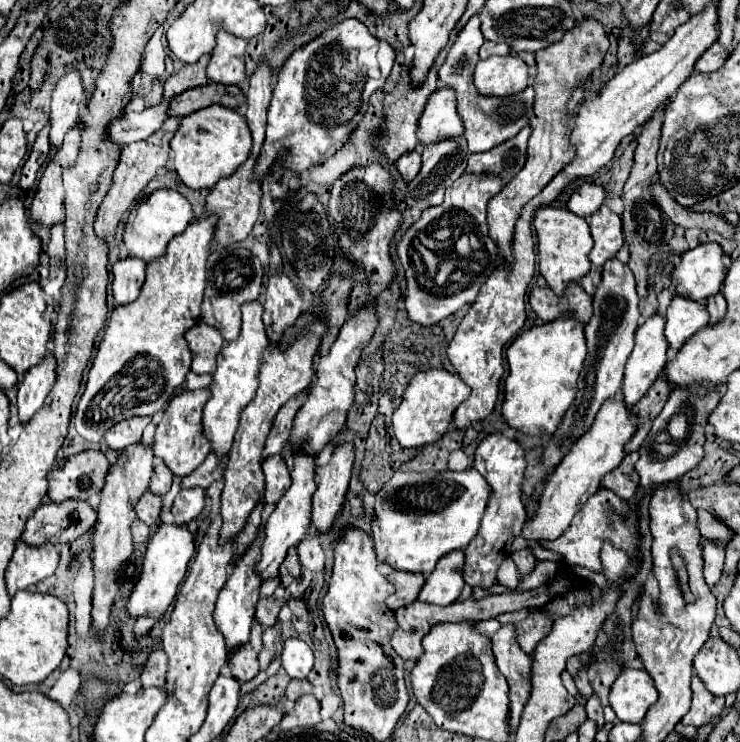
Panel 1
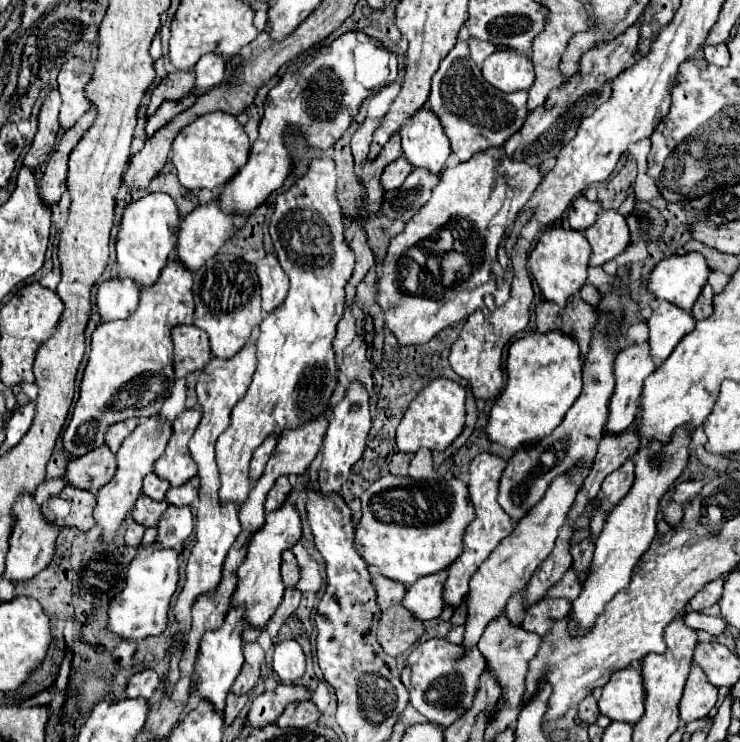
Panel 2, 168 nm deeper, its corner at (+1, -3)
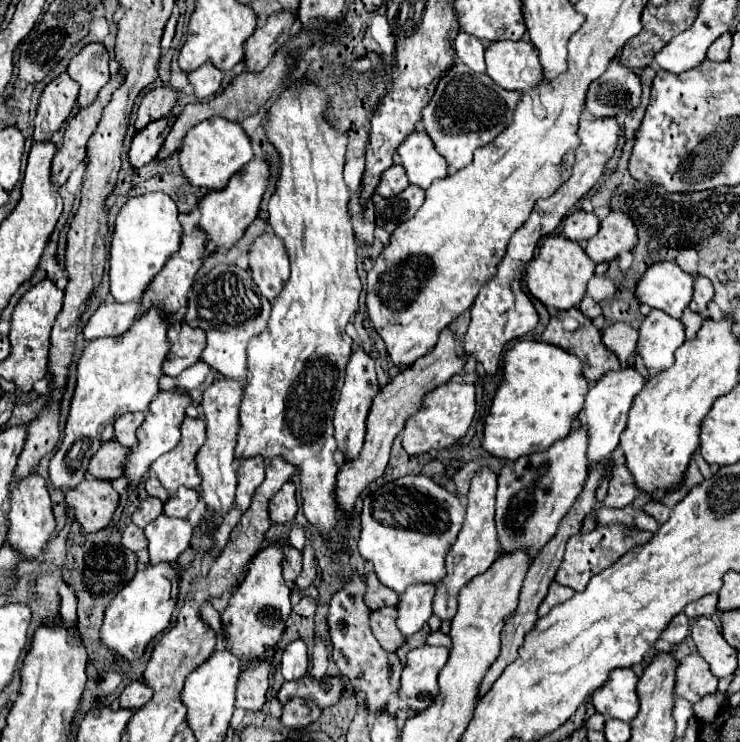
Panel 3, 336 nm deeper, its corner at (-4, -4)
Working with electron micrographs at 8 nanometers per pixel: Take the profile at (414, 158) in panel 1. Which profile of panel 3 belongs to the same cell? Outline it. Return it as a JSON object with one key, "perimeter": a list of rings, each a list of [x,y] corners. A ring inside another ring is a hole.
{"perimeter":[[[395,164],[381,174],[381,182],[377,186],[377,192],[383,198],[391,198],[395,194],[401,194],[407,186],[409,186],[409,180],[407,180],[407,174],[403,172],[403,166]]]}

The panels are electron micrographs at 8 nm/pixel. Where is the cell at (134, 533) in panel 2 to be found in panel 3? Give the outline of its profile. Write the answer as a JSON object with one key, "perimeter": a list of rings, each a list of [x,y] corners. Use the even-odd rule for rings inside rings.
{"perimeter":[[[129,524],[123,532],[123,546],[127,550],[133,550],[133,552],[139,552],[139,550],[145,550],[147,548],[147,538],[145,538],[145,532],[135,526],[135,524]]]}

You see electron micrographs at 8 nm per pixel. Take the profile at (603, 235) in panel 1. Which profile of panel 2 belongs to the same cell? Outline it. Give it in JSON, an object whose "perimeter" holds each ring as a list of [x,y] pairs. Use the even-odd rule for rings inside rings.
{"perimeter":[[[602,211],[596,223],[584,231],[584,235],[592,247],[590,265],[602,265],[614,259],[630,243],[626,219],[618,211]]]}

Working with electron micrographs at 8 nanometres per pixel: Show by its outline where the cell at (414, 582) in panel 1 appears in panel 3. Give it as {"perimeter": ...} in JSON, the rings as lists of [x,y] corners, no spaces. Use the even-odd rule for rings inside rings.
{"perimeter":[[[369,572],[367,578],[367,594],[365,594],[365,604],[375,610],[375,608],[385,608],[385,606],[397,606],[399,604],[399,594],[387,586],[383,586],[375,572]]]}

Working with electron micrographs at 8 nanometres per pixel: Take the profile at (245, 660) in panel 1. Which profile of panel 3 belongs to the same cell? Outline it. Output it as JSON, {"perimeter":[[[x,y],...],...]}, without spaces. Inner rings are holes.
{"perimeter":[[[269,660],[249,662],[237,680],[237,702],[235,708],[259,710],[265,704],[265,694],[269,688]]]}

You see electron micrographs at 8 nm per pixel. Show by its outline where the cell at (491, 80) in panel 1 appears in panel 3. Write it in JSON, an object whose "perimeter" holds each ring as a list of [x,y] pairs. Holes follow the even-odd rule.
{"perimeter":[[[493,42],[485,52],[487,74],[505,90],[525,92],[543,80],[539,52],[531,42]]]}

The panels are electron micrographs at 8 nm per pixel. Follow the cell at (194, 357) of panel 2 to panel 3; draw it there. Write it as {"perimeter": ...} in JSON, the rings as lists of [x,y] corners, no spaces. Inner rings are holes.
{"perimeter":[[[181,320],[169,326],[167,338],[171,342],[171,350],[167,354],[167,362],[163,364],[163,372],[167,376],[179,376],[185,368],[193,366],[201,358],[205,348],[205,332],[191,328]]]}

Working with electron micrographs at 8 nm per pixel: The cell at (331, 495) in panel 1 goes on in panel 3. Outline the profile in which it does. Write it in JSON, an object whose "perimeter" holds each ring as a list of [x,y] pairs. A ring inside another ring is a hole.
{"perimeter":[[[355,348],[353,354],[351,354],[351,360],[347,364],[345,384],[343,384],[343,390],[341,390],[341,398],[339,398],[339,404],[337,404],[335,418],[333,418],[337,450],[343,454],[345,462],[353,460],[363,448],[367,408],[371,408],[371,400],[375,398],[375,392],[379,392],[379,384],[377,384],[377,378],[375,378],[375,364],[361,348]]]}

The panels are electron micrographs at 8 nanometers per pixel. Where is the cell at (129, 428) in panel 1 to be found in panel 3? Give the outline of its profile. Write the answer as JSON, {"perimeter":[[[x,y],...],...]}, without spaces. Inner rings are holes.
{"perimeter":[[[129,412],[123,414],[117,422],[115,422],[115,440],[127,448],[133,448],[137,444],[137,436],[135,430],[141,426],[143,422],[143,412]]]}

